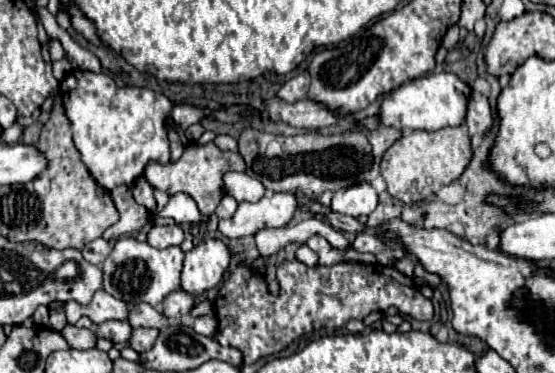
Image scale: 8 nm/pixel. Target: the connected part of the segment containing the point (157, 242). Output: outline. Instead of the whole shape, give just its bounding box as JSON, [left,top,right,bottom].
[148,226,184,248]

